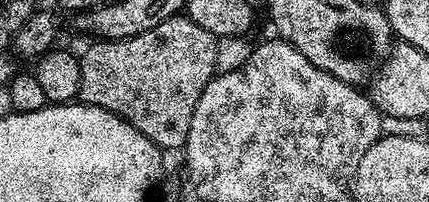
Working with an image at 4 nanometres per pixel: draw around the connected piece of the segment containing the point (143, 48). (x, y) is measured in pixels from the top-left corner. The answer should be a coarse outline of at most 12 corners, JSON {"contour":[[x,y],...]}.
{"contour":[[175,16],[81,51],[78,98],[181,151],[218,39]]}

